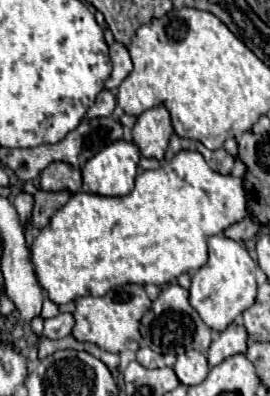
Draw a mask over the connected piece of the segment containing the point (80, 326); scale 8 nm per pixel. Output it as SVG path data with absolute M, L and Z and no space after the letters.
M123 285L123 287L109 291L103 297L79 297L77 305L79 305L79 311L73 313L75 317L73 337L77 341L95 343L97 347L111 351L111 353L125 351L127 341L129 341L131 351L139 349L141 317L149 311L149 305L151 305L151 299L147 297L143 285Z

